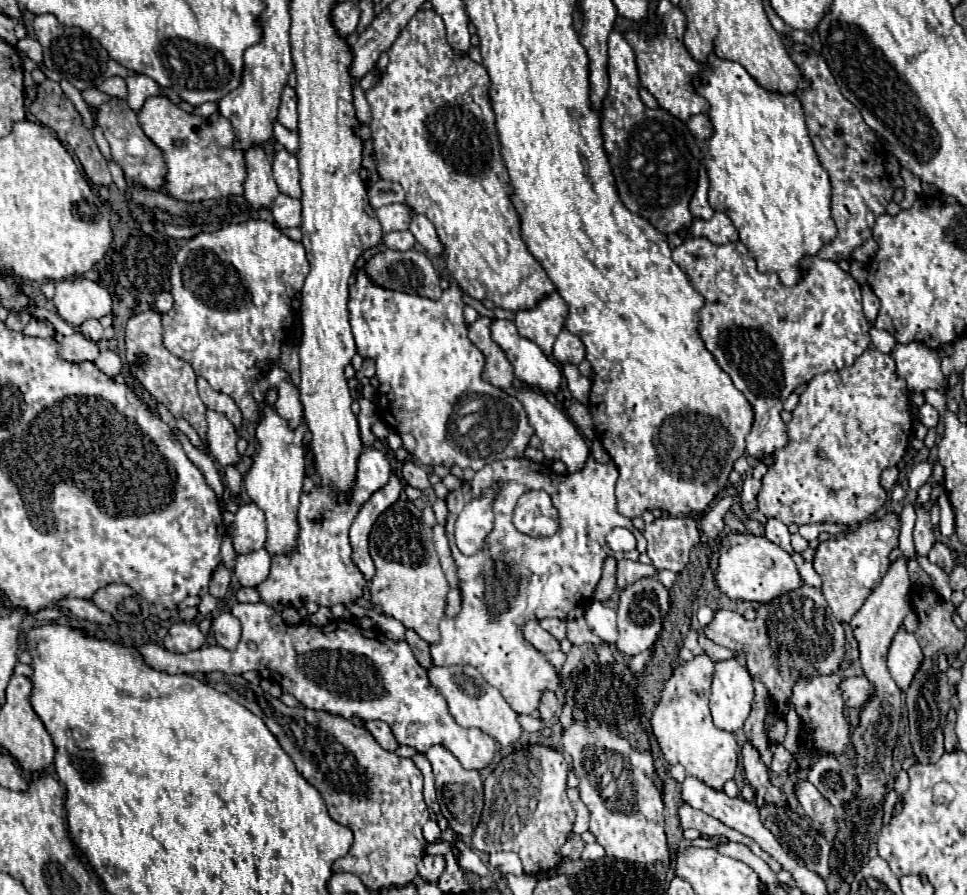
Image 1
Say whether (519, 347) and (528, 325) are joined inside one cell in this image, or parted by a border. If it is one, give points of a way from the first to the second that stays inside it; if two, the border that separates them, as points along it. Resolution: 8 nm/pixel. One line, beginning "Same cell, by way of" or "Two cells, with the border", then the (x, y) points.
Two cells, with the border (513, 320), (520, 336), (535, 342), (547, 357), (552, 358)

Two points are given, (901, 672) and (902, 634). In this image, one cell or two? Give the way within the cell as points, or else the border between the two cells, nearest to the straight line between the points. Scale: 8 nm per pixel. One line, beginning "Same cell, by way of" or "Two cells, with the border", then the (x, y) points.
Same cell, by way of (897, 653)

